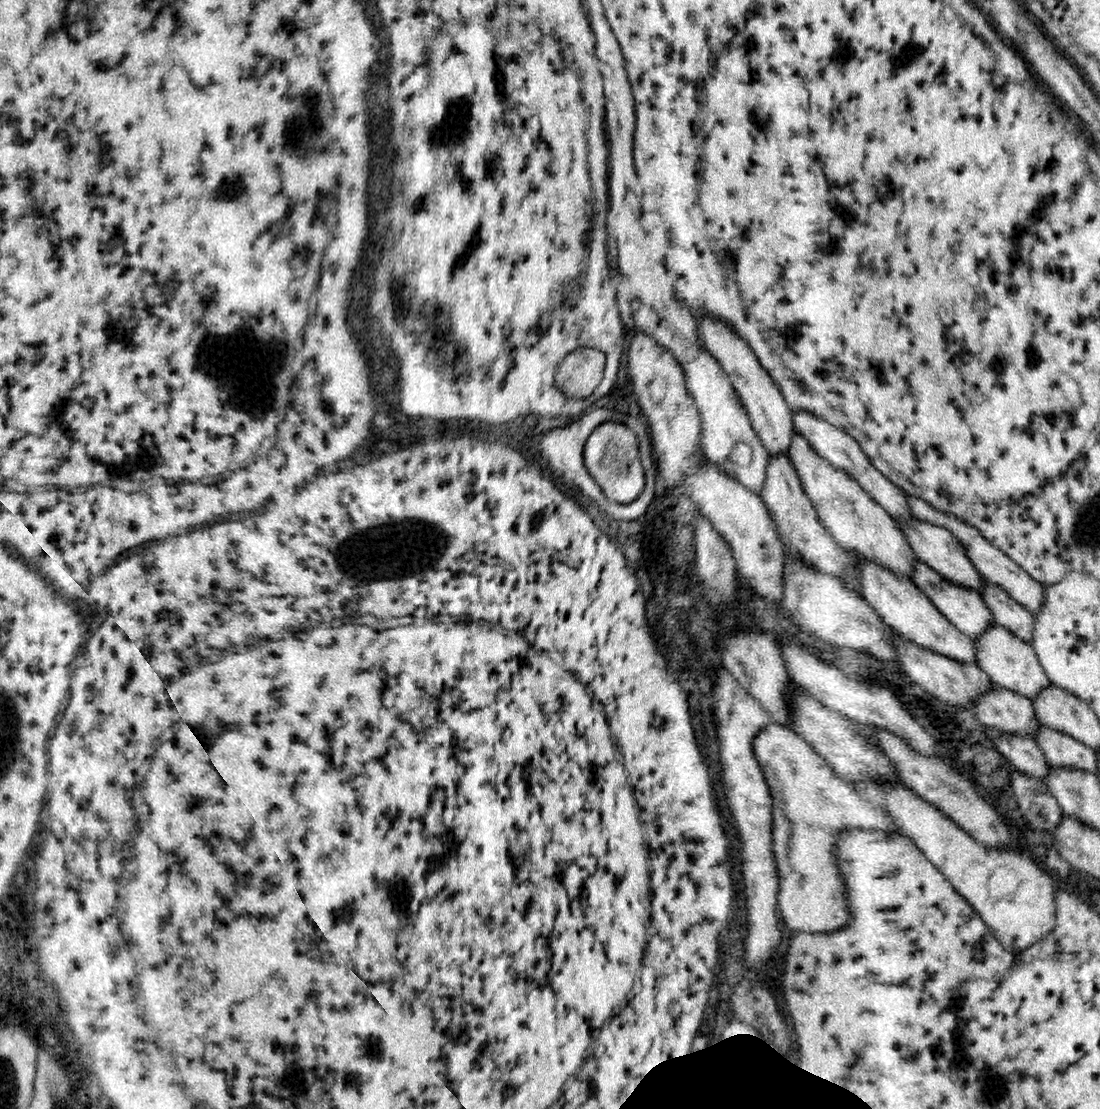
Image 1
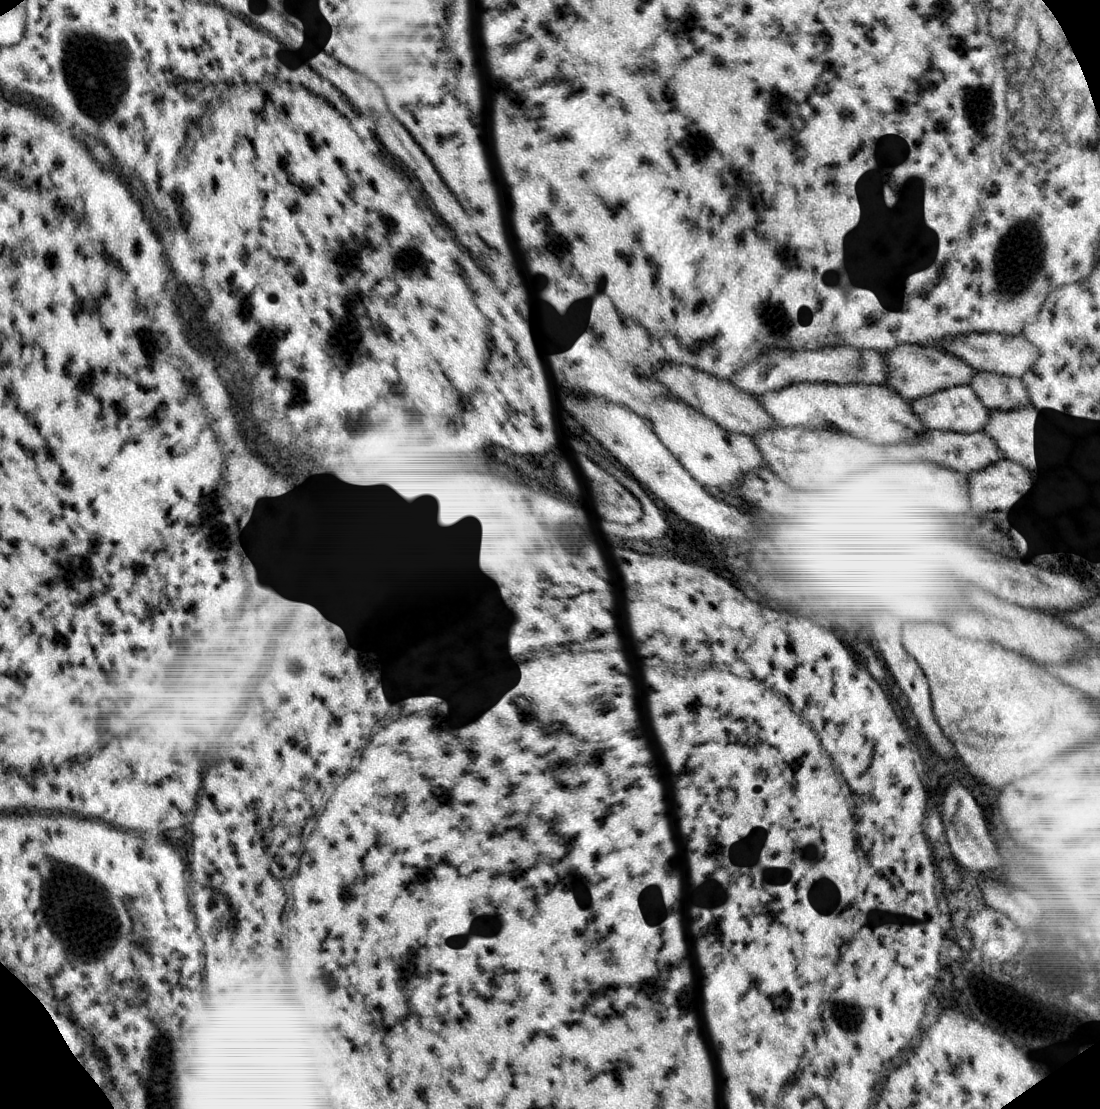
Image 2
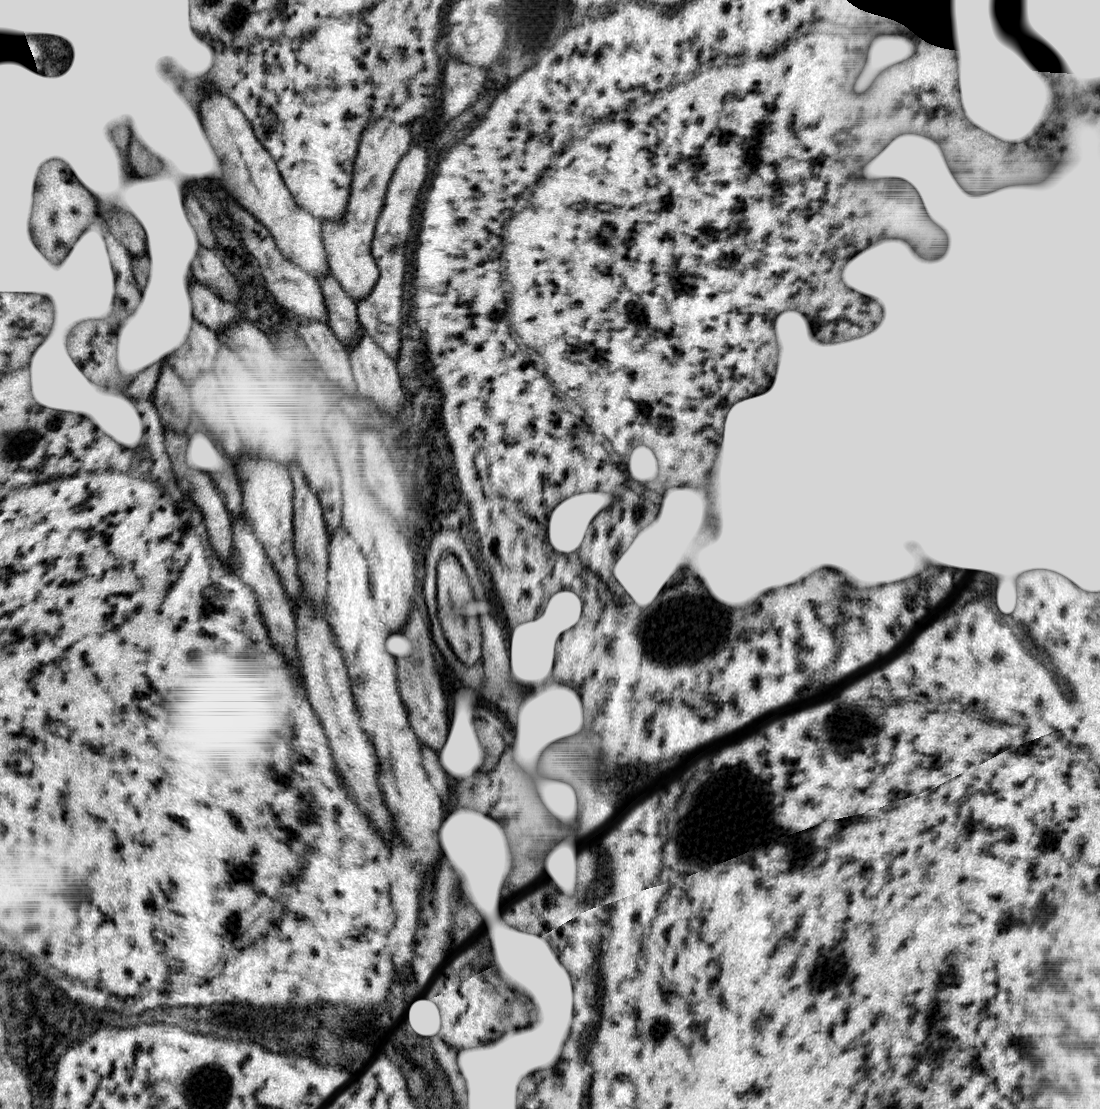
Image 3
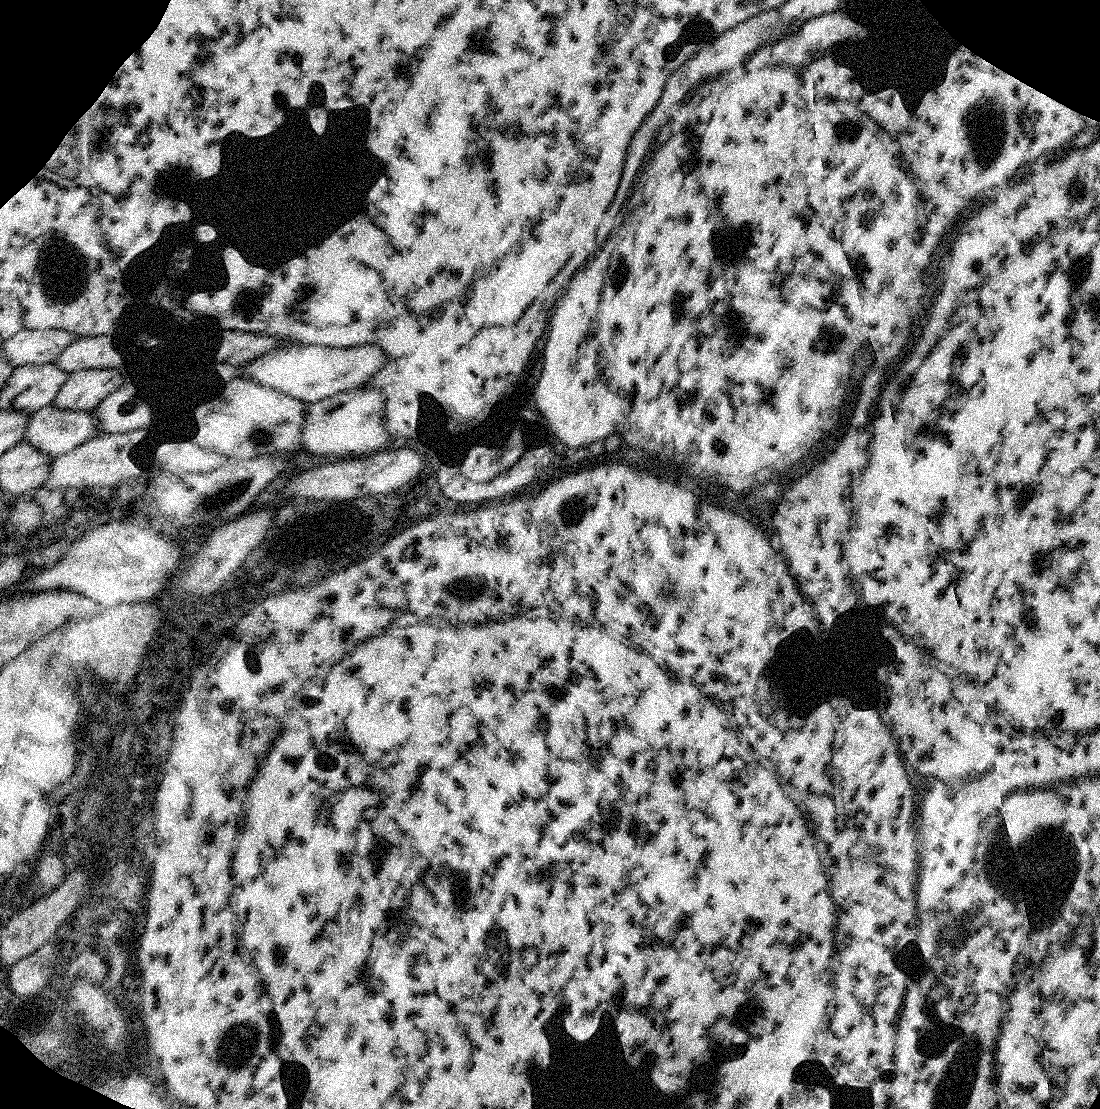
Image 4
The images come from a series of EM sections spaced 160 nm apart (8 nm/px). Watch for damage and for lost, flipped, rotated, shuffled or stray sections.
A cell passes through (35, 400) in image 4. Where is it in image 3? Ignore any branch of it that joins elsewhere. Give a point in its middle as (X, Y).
(173, 399)

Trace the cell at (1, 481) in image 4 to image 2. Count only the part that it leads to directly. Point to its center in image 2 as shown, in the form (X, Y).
(1002, 485)

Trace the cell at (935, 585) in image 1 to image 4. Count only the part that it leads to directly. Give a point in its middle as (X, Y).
(84, 391)

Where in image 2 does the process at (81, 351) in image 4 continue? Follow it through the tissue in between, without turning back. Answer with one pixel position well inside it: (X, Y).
(917, 373)

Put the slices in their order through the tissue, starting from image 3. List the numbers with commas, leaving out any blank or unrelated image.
3, 1, 2, 4

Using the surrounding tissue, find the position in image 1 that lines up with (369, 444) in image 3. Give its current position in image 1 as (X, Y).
(714, 542)

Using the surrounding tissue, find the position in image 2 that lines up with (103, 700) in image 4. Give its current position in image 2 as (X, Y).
(965, 708)

